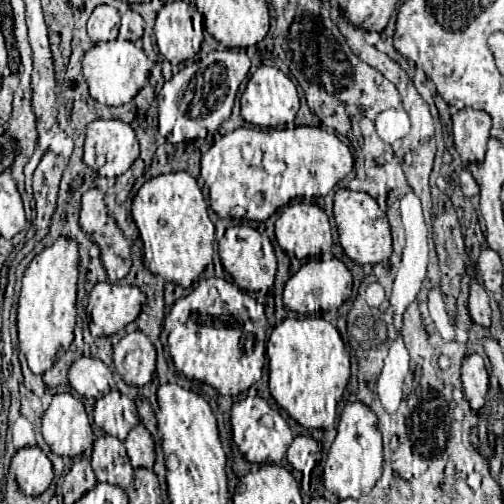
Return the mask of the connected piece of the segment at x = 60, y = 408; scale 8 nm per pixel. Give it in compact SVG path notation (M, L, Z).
M56 393L42 417L42 435L52 453L76 457L92 447L92 427L84 403L72 393Z

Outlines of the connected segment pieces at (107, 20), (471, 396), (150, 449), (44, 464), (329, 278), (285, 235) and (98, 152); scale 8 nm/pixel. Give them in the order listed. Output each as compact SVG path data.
M98 5L88 19L88 35L94 43L111 41L117 38L120 14L110 5Z
M470 353L462 361L462 383L464 395L470 401L470 407L478 411L484 405L484 397L488 391L488 371L486 363L478 353Z
M138 423L134 429L130 429L124 445L126 445L128 457L130 457L130 463L134 469L136 467L152 469L152 465L154 465L154 441L142 423Z
M40 447L18 449L10 463L16 481L26 495L42 495L52 483L52 463Z
M340 259L310 261L288 279L284 287L284 305L300 315L318 315L322 311L338 309L352 293L352 273Z
M292 203L276 219L276 241L298 259L330 251L332 229L326 211L318 205Z
M96 119L86 127L84 163L98 175L122 175L138 155L138 137L128 123L120 119Z

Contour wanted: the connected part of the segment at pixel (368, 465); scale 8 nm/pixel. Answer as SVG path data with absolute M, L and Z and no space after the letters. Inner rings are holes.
M348 401L342 407L338 435L326 459L324 485L338 499L358 499L360 495L372 491L380 475L382 475L382 435L376 425L376 413L362 401Z

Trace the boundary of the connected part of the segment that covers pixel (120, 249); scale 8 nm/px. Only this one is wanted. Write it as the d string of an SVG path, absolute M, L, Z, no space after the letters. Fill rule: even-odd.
M94 187L82 195L80 227L90 233L90 237L102 249L102 263L108 273L108 281L120 281L128 275L132 267L130 241L124 237L114 217L108 215L104 193Z

